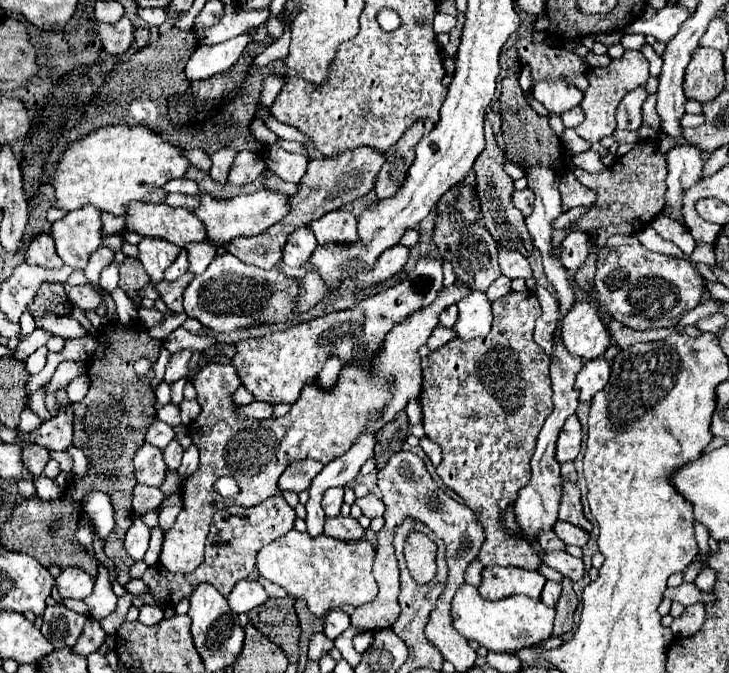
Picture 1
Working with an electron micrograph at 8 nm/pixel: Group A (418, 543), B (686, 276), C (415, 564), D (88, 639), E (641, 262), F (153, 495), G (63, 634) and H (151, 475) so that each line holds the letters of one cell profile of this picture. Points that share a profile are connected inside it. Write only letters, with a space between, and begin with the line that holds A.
A C
B E
D
F
G
H

